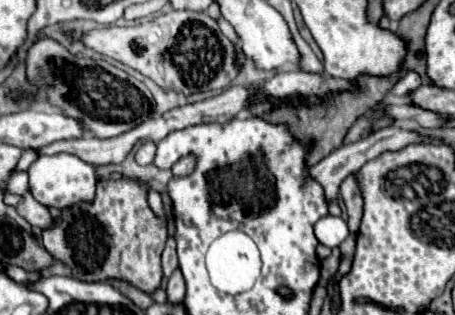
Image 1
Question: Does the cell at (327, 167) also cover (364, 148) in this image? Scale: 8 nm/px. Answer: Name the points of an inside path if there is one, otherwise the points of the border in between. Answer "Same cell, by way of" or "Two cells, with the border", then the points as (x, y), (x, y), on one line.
Same cell, by way of (345, 151)

